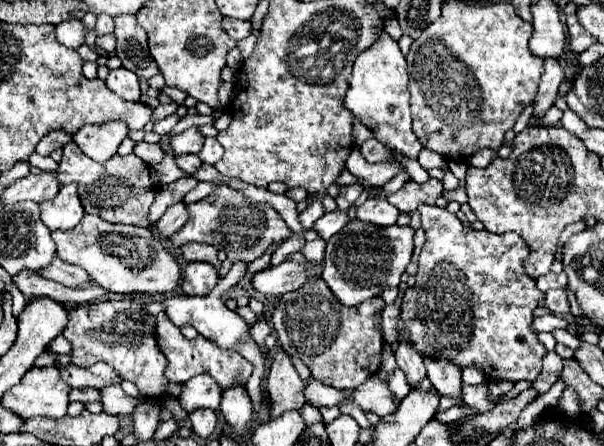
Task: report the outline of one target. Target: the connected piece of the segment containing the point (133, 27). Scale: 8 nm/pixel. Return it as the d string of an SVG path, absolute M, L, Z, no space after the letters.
M115 16L115 36L117 56L121 58L123 68L135 72L139 78L145 80L159 74L159 68L147 48L147 34L135 22L135 16Z

